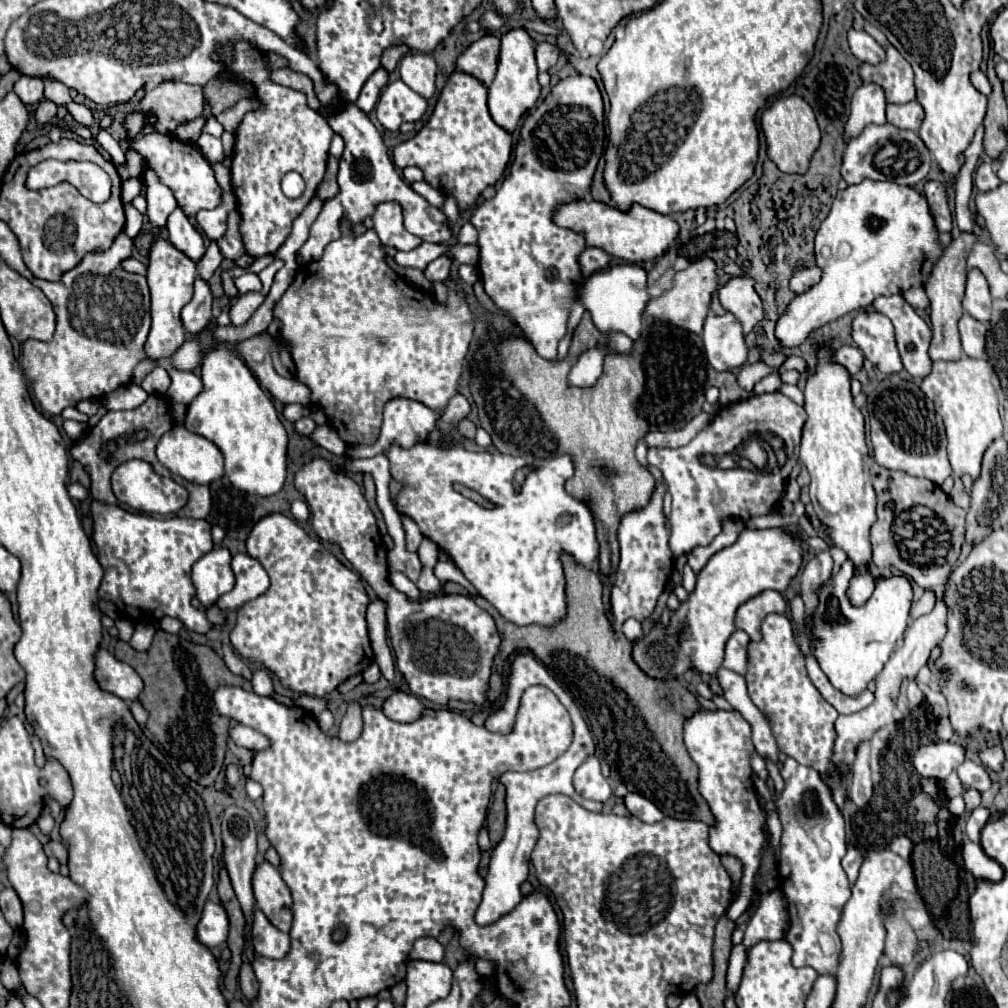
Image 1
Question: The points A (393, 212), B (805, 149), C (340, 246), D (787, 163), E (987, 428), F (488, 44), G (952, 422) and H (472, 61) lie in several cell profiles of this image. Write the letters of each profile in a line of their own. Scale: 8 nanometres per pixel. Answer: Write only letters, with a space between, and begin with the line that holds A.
A
B D
C
E G
F H

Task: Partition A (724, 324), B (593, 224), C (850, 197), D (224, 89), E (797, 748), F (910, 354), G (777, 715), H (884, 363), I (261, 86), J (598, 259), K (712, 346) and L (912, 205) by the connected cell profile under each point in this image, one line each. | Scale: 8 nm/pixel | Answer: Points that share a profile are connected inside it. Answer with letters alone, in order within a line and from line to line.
A K
B
C L
D
E G
F
H
I
J

